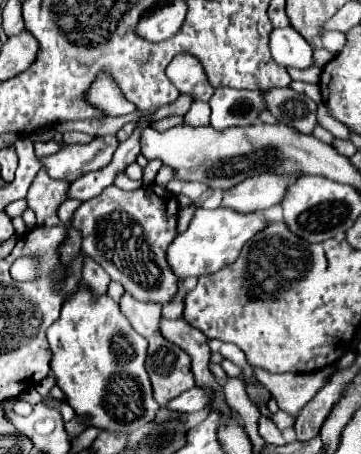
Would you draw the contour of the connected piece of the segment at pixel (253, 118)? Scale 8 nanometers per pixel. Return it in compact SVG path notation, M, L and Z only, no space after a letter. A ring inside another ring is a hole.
M231 87L215 89L209 99L211 125L215 129L243 127L257 123L257 115L265 109L263 91L237 91Z

